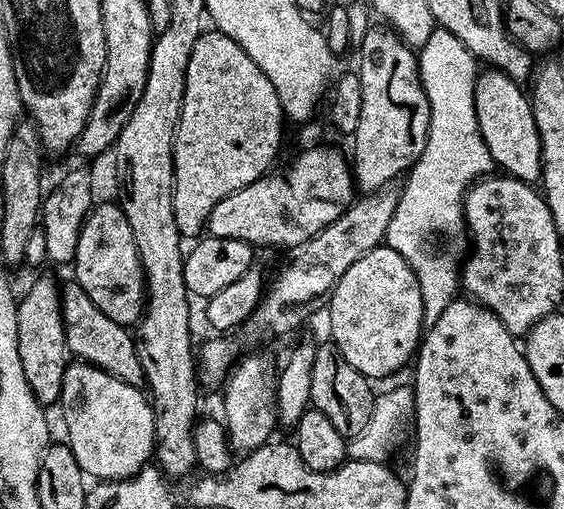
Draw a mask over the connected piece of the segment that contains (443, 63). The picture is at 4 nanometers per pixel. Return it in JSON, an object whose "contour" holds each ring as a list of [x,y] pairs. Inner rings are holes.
{"contour":[[[441,30],[430,35],[417,57],[418,73],[430,103],[430,129],[420,158],[401,185],[400,202],[396,202],[396,214],[388,222],[384,244],[413,268],[422,299],[422,327],[428,329],[460,292],[460,261],[468,244],[462,200],[470,185],[487,175],[495,163],[476,122],[474,91],[479,61],[456,34]]]}

